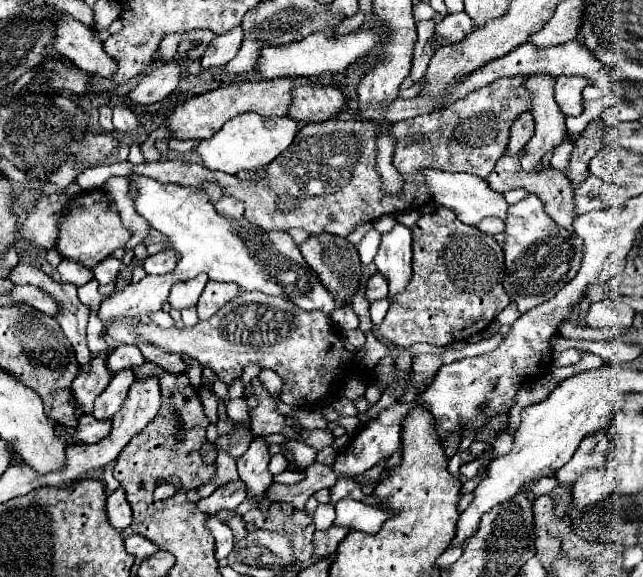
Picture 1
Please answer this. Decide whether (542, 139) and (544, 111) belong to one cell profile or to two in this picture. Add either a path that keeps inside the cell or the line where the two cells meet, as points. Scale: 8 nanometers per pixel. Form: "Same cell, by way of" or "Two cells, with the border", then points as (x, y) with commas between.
Same cell, by way of (543, 126)

